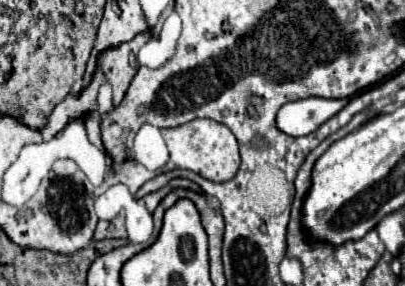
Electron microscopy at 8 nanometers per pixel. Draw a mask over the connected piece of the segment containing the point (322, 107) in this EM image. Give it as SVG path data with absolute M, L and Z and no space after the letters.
M307 97L299 101L285 103L277 113L277 129L291 135L303 137L319 129L327 119L339 113L349 99L323 99L323 97Z

